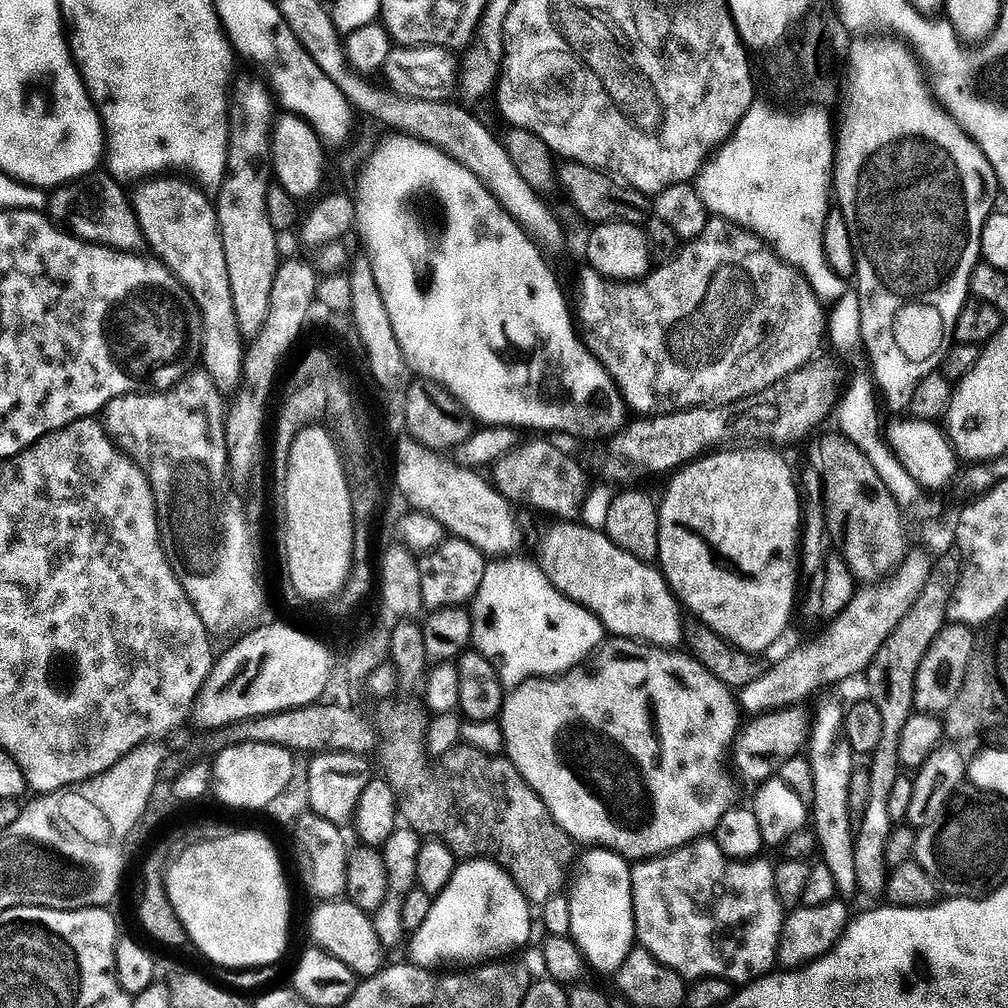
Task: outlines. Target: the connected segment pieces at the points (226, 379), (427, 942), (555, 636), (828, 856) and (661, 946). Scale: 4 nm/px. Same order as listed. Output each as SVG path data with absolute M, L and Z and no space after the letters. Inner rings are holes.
M156 178L143 183L131 197L133 208L136 209L136 217L140 223L140 229L144 231L144 239L151 255L180 279L180 283L187 288L192 300L200 309L204 317L204 346L202 349L202 368L217 393L235 393L240 387L243 378L244 354L246 349L246 337L240 333L238 318L234 310L234 298L230 290L230 274L226 270L226 256L220 237L220 227L216 217L216 209L211 199L207 200L205 193L195 185L190 186L176 178ZM216 312L226 312L228 322L222 328L216 328Z
M472 858L455 869L452 880L444 891L432 901L430 918L422 922L422 930L411 937L411 963L421 970L436 970L439 964L456 966L479 966L485 962L496 962L508 958L515 948L520 948L532 936L533 905L520 892L520 887L498 864L487 858Z
M500 558L489 563L482 586L470 605L472 619L471 647L481 652L496 668L500 683L511 690L528 680L563 676L571 668L585 663L605 643L604 623L581 604L575 604L553 586L539 563L528 560Z
M832 708L819 714L810 728L808 755L814 784L814 800L812 799L812 830L816 836L817 847L822 862L832 872L837 897L846 904L858 896L857 870L854 868L853 846L854 818L848 806L849 784L852 773L856 769L855 755L842 736L841 709ZM836 742L839 742L836 746ZM814 820L814 824L813 824Z
M701 838L684 848L677 848L675 852L669 852L651 860L633 863L631 870L632 909L634 910L634 922L636 923L636 938L639 947L645 948L654 958L658 958L658 962L662 962L688 982L704 980L707 976L717 976L720 980L732 981L733 985L736 986L747 986L773 971L778 962L776 950L780 945L779 934L784 926L786 912L780 901L776 899L773 865L771 863L768 865L764 858L757 858L748 863L733 862L722 854L722 850L716 844L715 839Z

